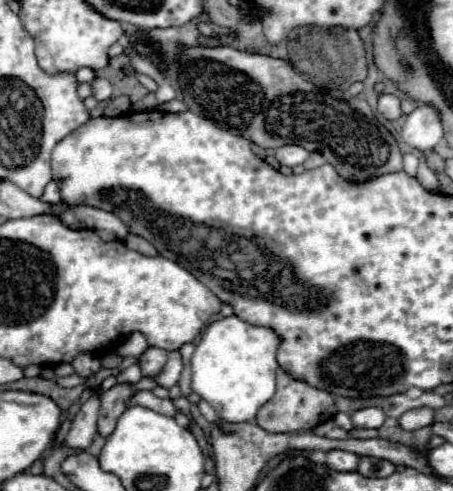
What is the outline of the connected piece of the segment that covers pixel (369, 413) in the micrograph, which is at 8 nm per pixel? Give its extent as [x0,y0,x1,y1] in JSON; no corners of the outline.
[352,407,386,429]

